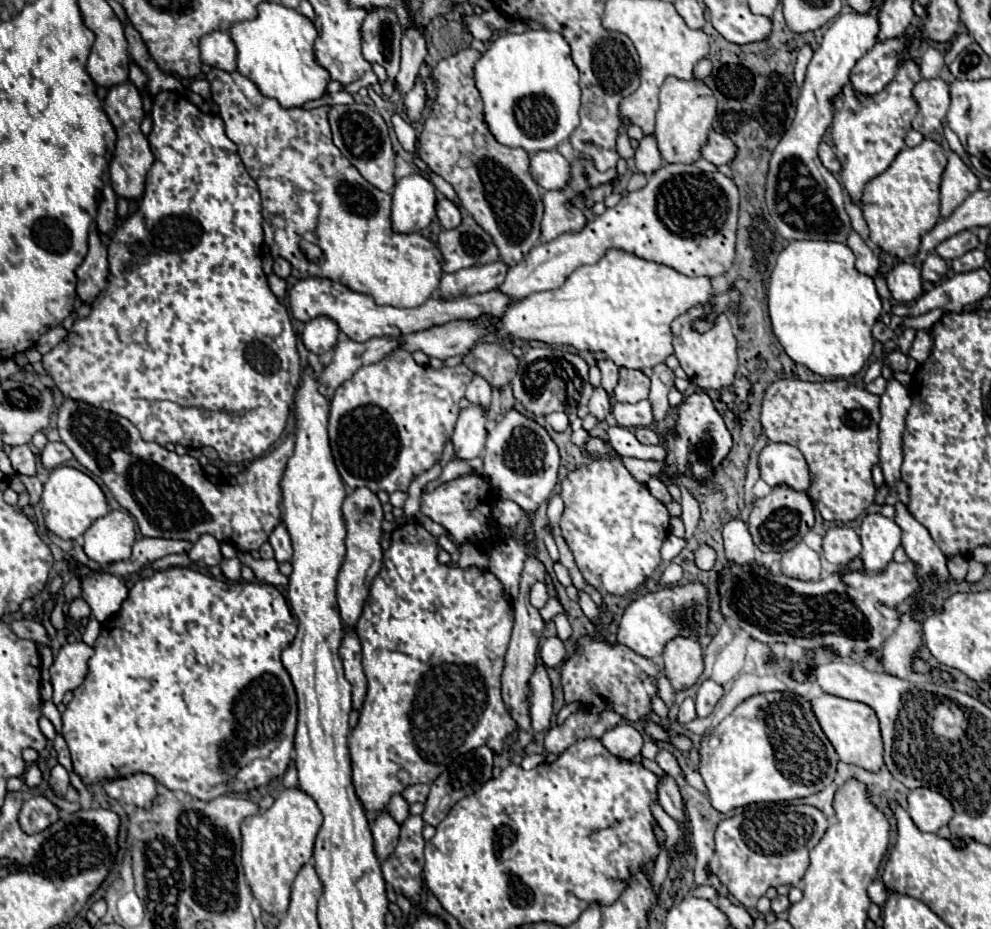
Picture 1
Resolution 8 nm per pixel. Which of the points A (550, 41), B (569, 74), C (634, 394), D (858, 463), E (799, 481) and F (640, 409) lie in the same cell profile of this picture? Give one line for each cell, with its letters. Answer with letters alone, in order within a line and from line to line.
A B
C
D
E
F

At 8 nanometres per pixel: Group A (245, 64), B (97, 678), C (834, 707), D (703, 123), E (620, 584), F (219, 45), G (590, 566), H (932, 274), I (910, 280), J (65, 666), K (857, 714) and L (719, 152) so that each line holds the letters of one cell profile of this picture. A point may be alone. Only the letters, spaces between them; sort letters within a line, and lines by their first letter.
A
B
C K
D
E G
F
H
I
J
L

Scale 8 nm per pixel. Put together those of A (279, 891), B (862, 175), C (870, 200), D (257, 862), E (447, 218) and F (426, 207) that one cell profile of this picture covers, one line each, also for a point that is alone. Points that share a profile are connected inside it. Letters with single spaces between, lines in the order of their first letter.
A D
B
C
E
F

